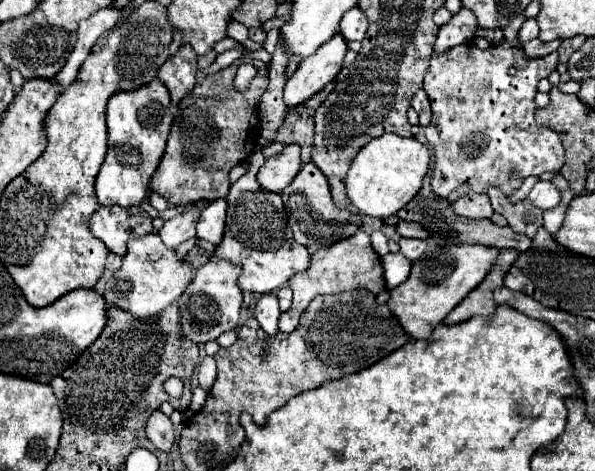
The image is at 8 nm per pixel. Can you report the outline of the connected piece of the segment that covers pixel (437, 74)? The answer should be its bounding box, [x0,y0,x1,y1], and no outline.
[423,42,565,198]

